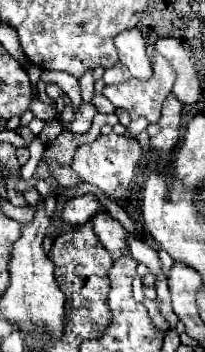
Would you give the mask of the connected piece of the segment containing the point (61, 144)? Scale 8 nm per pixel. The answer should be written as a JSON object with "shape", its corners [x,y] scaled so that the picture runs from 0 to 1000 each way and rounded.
{"shape":[[[468,321],[459,344],[449,344],[449,366],[410,384],[371,384],[371,378],[341,378],[341,372],[302,372],[254,406],[224,412],[224,429],[215,429],[215,446],[166,491],[166,503],[146,514],[117,514],[98,509],[88,514],[88,543],[127,543],[146,531],[166,531],[176,509],[234,509],[234,497],[254,497],[273,509],[283,526],[302,531],[361,531],[390,520],[390,509],[371,509],[371,491],[351,486],[351,446],[361,446],[361,429],[371,429],[371,412],[390,406],[439,406],[459,401],[478,384],[488,384],[488,361],[498,355],[566,355],[576,349],[576,332],[546,321]]]}

